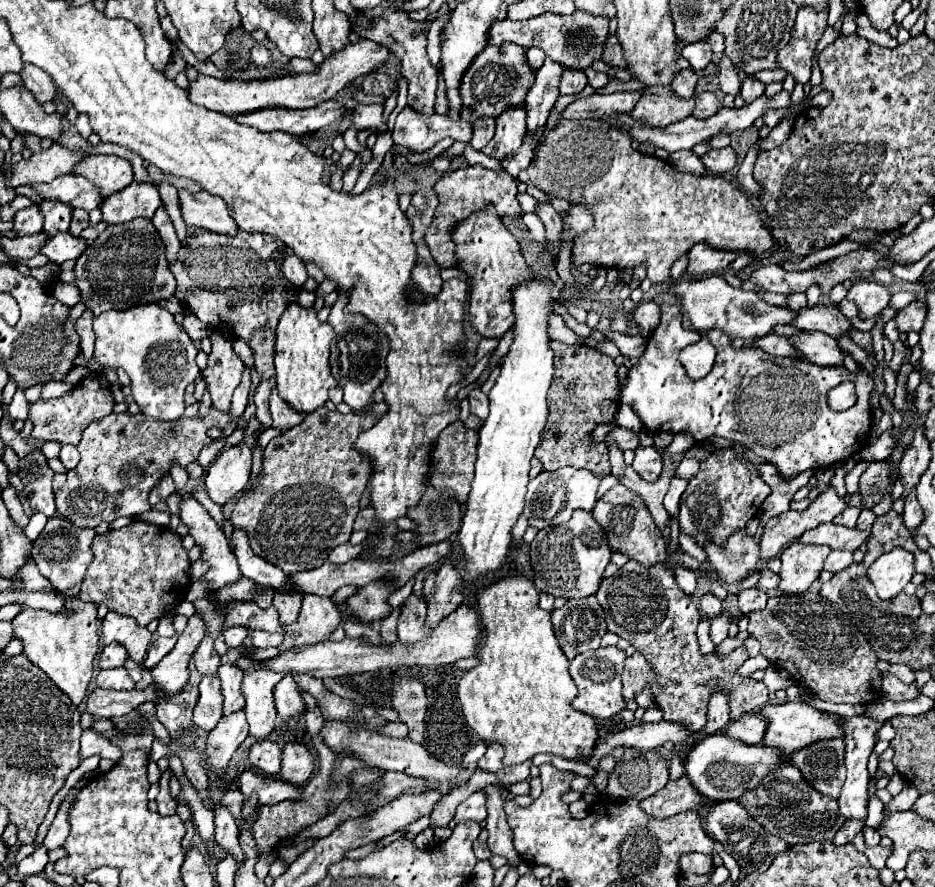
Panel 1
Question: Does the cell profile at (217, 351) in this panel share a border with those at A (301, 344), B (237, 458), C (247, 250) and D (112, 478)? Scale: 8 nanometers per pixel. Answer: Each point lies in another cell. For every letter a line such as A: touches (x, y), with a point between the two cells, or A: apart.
A: apart
B: apart
C: touches (225, 332)
D: touches (219, 410)

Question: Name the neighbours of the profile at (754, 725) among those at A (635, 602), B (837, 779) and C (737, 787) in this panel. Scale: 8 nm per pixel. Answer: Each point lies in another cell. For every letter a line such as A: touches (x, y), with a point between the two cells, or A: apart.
A: touches (743, 714)
B: apart
C: touches (738, 740)

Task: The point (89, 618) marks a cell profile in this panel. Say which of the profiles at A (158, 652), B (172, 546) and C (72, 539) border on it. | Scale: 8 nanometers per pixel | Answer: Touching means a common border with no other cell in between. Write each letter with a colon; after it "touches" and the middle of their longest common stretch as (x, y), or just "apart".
A: apart
B: touches (85, 602)
C: touches (64, 592)

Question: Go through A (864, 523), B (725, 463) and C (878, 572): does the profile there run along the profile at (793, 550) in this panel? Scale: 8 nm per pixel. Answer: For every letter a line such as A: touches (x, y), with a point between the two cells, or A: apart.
A: apart
B: apart
C: apart

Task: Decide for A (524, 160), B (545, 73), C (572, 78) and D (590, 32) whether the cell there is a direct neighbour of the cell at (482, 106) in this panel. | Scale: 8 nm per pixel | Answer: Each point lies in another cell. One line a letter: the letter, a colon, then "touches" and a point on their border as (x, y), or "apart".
A: apart
B: touches (530, 88)
C: apart
D: touches (508, 42)

